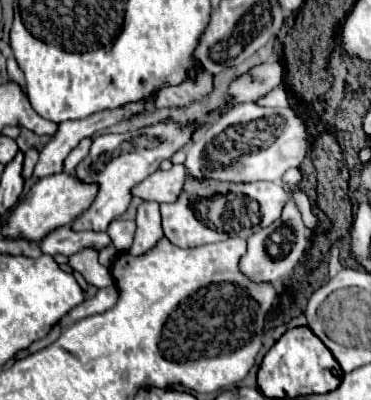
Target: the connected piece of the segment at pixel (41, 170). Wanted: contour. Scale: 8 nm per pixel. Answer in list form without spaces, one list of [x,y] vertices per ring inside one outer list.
[[[149,102],[149,104],[129,104],[129,108],[125,108],[125,112],[97,112],[97,116],[89,116],[89,118],[85,118],[85,120],[61,122],[59,128],[57,128],[57,132],[55,132],[55,134],[49,138],[49,142],[41,148],[41,152],[39,152],[39,162],[37,162],[35,168],[33,168],[33,176],[35,176],[35,178],[47,178],[47,176],[53,176],[53,174],[63,172],[63,160],[65,160],[67,154],[79,144],[81,138],[93,136],[93,134],[97,134],[97,132],[101,132],[101,130],[107,130],[109,126],[113,126],[113,124],[125,120],[125,118],[131,118],[133,114],[141,114],[141,112],[147,110],[151,104],[153,104],[153,102]]]

